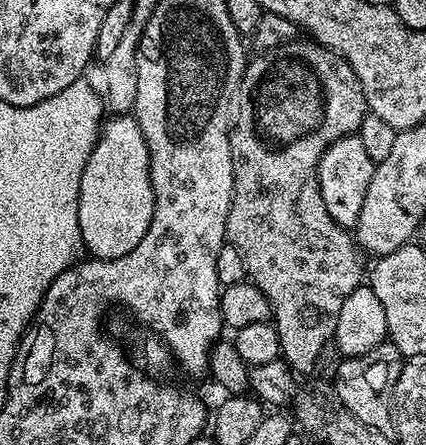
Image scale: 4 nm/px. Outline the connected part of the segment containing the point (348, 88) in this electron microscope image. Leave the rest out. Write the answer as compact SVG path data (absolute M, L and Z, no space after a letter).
M292 41L283 43L272 51L263 51L259 56L248 62L247 68L243 70L243 79L239 82L237 102L233 107L233 122L231 124L231 160L233 161L233 197L229 205L229 217L227 218L226 242L232 243L241 253L241 261L245 261L247 279L266 297L267 304L271 307L271 319L279 334L279 350L281 358L292 372L307 375L319 363L319 354L334 340L337 329L337 313L341 313L341 305L345 305L345 297L353 293L353 289L361 286L365 279L365 267L359 264L360 248L357 246L352 232L333 221L329 217L329 209L325 209L325 201L319 196L319 178L317 169L319 161L325 149L333 145L333 141L342 139L344 135L354 135L358 132L363 118L369 114L367 102L363 96L361 85L357 81L357 73L353 73L351 66L336 55L334 51L323 47L314 41Z

